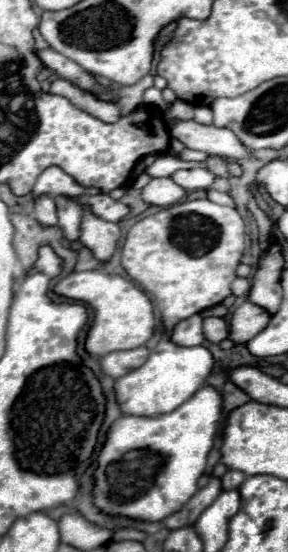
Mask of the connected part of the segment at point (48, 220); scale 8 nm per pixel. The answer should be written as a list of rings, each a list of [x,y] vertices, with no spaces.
[[[38,196],[36,198],[36,208],[34,208],[34,218],[44,224],[44,226],[52,226],[58,224],[56,218],[56,204],[50,196]]]

